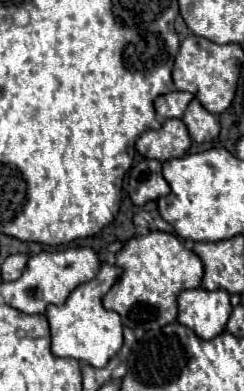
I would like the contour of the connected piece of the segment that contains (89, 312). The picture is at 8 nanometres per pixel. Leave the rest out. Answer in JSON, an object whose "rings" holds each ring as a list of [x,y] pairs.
{"rings":[[[108,262],[102,264],[94,280],[80,284],[62,306],[48,306],[46,318],[50,322],[52,334],[52,354],[60,358],[74,358],[86,362],[94,368],[104,368],[112,356],[122,348],[122,322],[116,312],[110,312],[102,306],[104,294],[112,288],[118,278],[120,268]]]}

